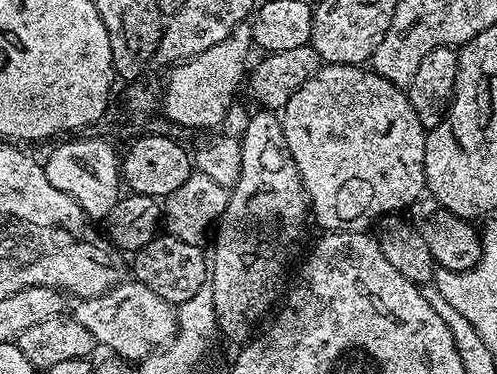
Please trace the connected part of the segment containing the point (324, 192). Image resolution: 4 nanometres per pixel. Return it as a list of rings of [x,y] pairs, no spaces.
[[[325,63],[317,68],[317,71],[299,89],[295,89],[293,96],[287,101],[279,115],[283,137],[287,141],[287,149],[299,169],[301,184],[305,186],[305,194],[311,204],[311,215],[317,218],[317,223],[326,232],[331,231],[365,231],[368,219],[377,219],[380,215],[384,217],[392,216],[394,213],[401,213],[404,209],[412,208],[418,199],[426,194],[425,186],[425,137],[427,129],[419,121],[415,109],[411,105],[408,94],[402,88],[396,87],[391,81],[387,81],[383,76],[377,74],[372,69],[352,63],[343,65],[342,63]]]

